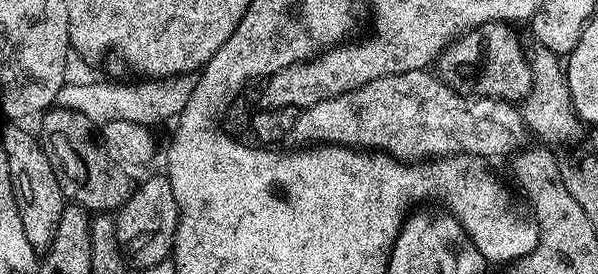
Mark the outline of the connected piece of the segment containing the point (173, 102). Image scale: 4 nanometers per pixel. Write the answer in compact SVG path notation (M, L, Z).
M195 71L186 75L168 77L149 77L146 83L73 83L66 82L59 89L57 103L67 109L75 109L75 113L83 113L95 125L107 121L131 121L150 128L153 123L161 123L167 119L176 120L183 113L187 101L191 101L191 93L202 86L202 76Z

